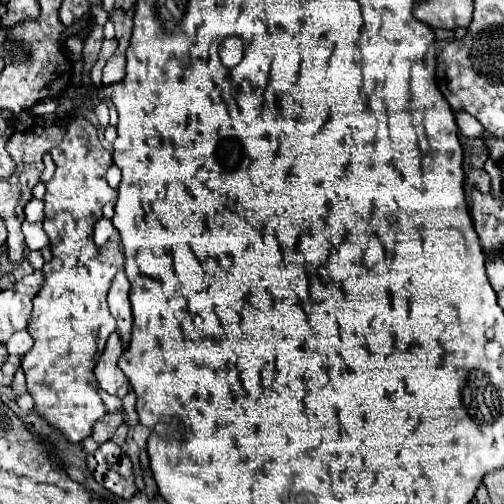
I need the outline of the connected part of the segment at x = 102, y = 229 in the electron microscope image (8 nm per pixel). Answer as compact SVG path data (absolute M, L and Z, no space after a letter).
M101 218L97 224L95 224L95 244L97 246L103 246L111 236L115 234L115 226L111 224L111 220L107 218Z

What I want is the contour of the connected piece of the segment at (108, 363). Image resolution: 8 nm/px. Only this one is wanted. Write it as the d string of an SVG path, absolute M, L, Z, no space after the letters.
M111 334L107 340L107 346L105 346L105 350L95 366L95 378L97 378L99 386L105 392L115 394L119 398L123 398L129 392L129 380L121 372L121 368L117 366L121 354L123 354L121 338L119 338L119 334Z

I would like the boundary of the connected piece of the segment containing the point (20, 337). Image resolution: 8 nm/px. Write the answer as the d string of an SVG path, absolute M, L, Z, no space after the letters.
M27 330L13 334L11 340L7 342L7 350L11 356L23 356L31 346L33 346L33 338Z

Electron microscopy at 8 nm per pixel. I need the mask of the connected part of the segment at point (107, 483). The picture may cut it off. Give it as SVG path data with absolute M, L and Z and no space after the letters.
M115 442L101 444L93 454L87 456L87 466L95 480L109 492L131 498L135 494L135 476L129 456Z

